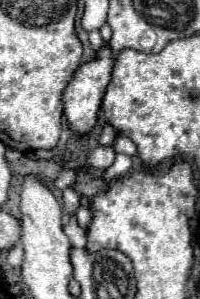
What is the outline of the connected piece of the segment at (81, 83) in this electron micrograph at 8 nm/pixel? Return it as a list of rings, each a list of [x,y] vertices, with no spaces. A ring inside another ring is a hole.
[[[104,43],[104,45],[94,53],[94,57],[92,57],[90,61],[82,63],[82,65],[74,71],[74,75],[72,75],[70,83],[68,83],[68,87],[66,87],[64,93],[62,93],[62,105],[64,105],[66,121],[68,121],[70,129],[72,129],[76,135],[80,135],[80,137],[86,135],[86,133],[90,133],[90,131],[94,129],[94,125],[96,125],[98,111],[100,111],[100,105],[102,105],[102,97],[104,97],[106,87],[108,87],[108,83],[110,83],[110,79],[112,79],[112,67],[114,67],[114,53],[112,53],[112,49],[108,47],[108,43]]]

